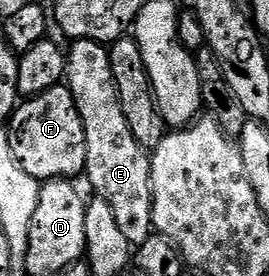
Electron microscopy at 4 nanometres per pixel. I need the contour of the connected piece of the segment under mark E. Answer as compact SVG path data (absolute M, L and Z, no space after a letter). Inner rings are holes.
M74 41L69 46L66 54L66 76L64 83L72 91L72 99L76 99L76 107L80 111L80 119L84 123L84 135L86 136L86 171L84 174L85 180L90 180L90 185L95 190L97 196L106 200L108 207L112 207L112 212L116 214L116 224L119 225L121 233L127 237L128 243L132 247L140 246L144 243L144 239L148 239L151 233L154 232L154 224L152 223L152 179L150 178L150 159L151 154L140 143L136 143L136 135L132 135L132 127L128 127L128 119L124 119L124 111L120 107L120 99L116 91L116 79L112 75L112 63L110 62L109 48L101 41Z

